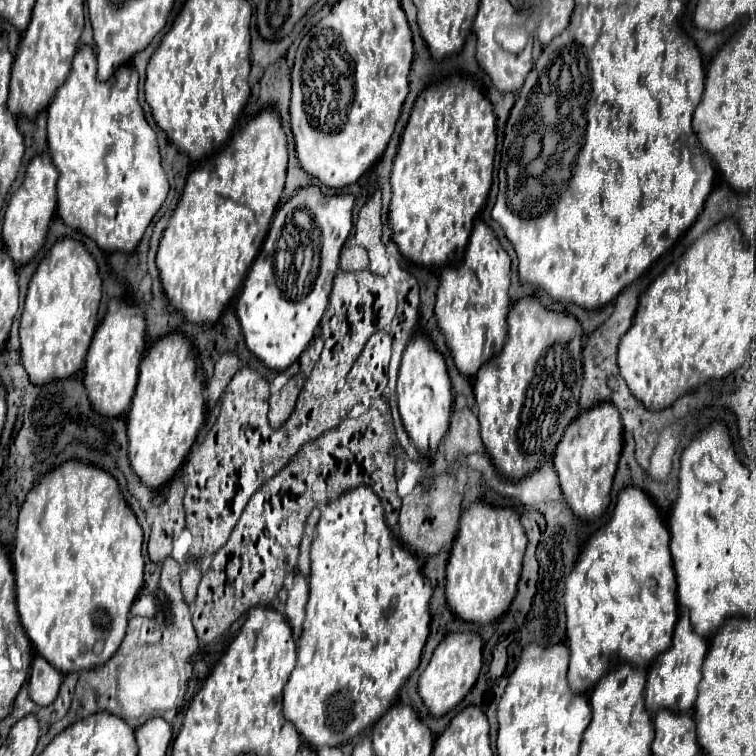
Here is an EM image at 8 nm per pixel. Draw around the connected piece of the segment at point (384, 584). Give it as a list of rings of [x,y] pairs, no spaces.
[[[358,486],[356,490],[346,492],[346,496],[340,496],[338,500],[332,500],[324,506],[322,518],[316,526],[316,538],[312,542],[312,572],[310,572],[310,600],[306,606],[306,620],[304,620],[304,630],[298,640],[298,662],[296,668],[292,670],[286,686],[284,686],[284,716],[288,722],[294,724],[296,732],[316,750],[324,746],[342,746],[362,734],[364,730],[372,728],[384,714],[386,710],[396,702],[398,692],[402,684],[408,680],[408,676],[418,668],[420,656],[428,638],[428,624],[430,624],[430,596],[432,588],[426,576],[422,576],[418,560],[402,546],[392,540],[390,528],[386,524],[384,508],[380,498],[368,486]]]

